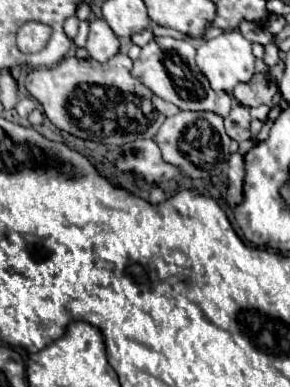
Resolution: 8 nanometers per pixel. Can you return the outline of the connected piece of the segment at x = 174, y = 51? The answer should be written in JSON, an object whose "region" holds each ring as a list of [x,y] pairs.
{"region":[[[169,36],[153,38],[141,48],[141,56],[133,62],[135,78],[139,78],[155,96],[175,104],[179,110],[209,110],[219,116],[227,116],[231,110],[231,98],[227,92],[215,92],[207,78],[199,74],[195,66],[195,46],[187,40],[175,40]]]}

